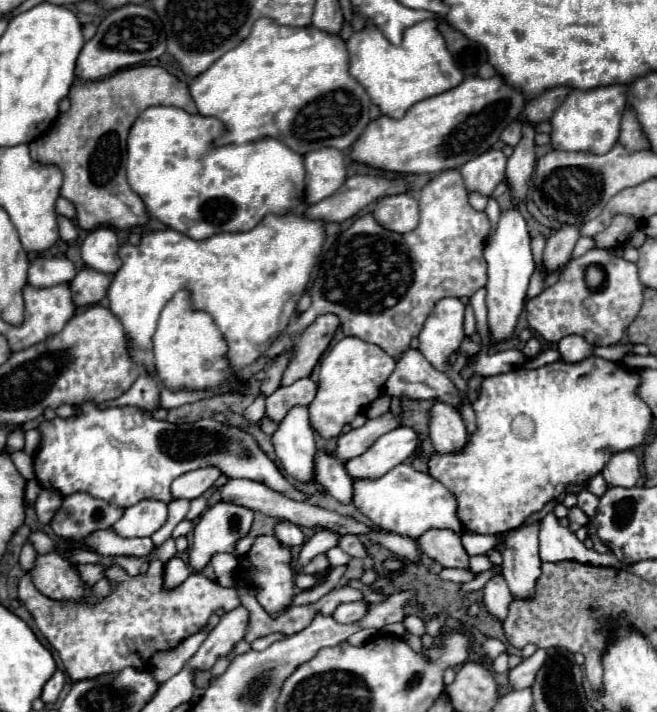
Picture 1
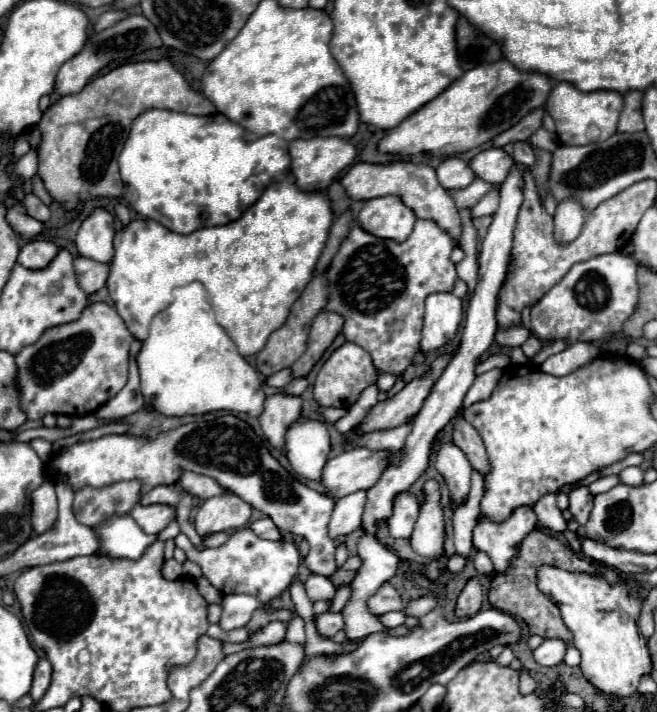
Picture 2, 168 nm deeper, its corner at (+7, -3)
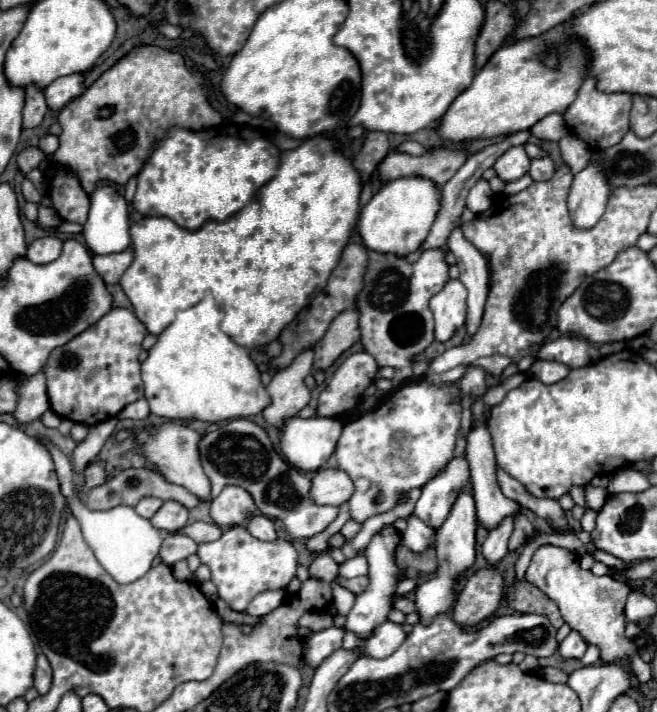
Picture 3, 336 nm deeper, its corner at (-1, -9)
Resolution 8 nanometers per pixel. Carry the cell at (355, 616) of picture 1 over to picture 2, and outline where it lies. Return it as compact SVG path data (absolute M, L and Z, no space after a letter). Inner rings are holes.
M326 611L316 617L316 631L318 631L318 635L322 635L326 639L332 639L342 627L344 627L344 619L340 613Z

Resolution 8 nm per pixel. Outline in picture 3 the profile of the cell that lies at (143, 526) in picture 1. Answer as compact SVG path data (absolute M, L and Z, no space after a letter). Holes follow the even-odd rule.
M166 501L156 511L156 515L150 519L150 523L156 529L166 531L166 533L176 533L176 531L184 529L186 521L188 521L188 509L176 501Z

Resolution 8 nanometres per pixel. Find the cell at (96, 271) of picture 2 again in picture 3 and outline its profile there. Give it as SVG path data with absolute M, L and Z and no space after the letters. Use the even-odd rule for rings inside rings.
M130 247L122 253L114 253L114 255L94 255L94 269L104 279L106 285L116 285L120 275L132 263L132 259L134 259L134 255L132 255Z

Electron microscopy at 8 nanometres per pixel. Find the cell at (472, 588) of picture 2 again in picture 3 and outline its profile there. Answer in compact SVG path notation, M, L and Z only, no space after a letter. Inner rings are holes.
M480 569L466 579L464 589L454 603L454 621L458 625L476 625L488 619L504 595L504 579L494 569Z

